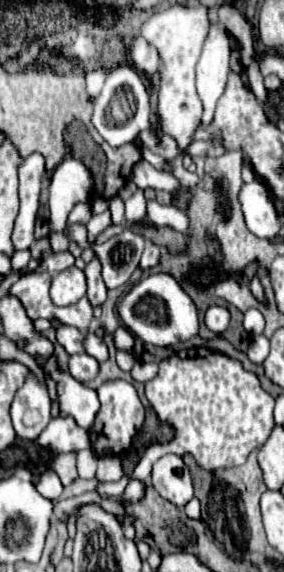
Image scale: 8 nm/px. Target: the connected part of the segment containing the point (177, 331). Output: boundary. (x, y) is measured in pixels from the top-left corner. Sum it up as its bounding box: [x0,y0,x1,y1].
[117,273,199,347]

